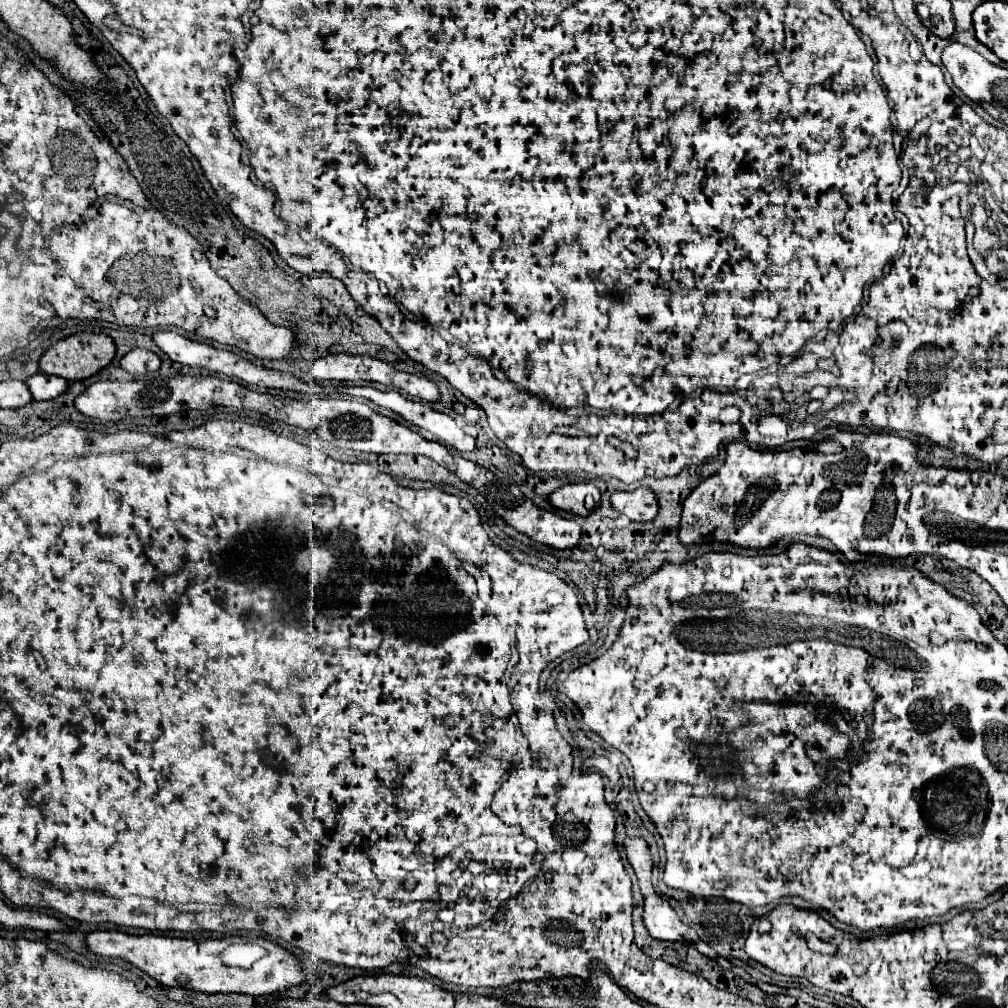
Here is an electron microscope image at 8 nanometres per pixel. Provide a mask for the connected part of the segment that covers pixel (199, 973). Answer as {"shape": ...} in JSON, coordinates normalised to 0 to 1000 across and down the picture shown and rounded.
{"shape":[[[88,925],[84,931],[86,942],[96,946],[96,948],[108,948],[108,950],[120,950],[126,952],[128,956],[136,958],[138,962],[146,964],[150,970],[164,978],[182,978],[182,980],[191,980],[197,984],[213,986],[213,984],[239,984],[239,986],[249,986],[249,988],[261,988],[261,986],[271,986],[279,984],[291,976],[299,976],[303,972],[299,956],[289,948],[283,940],[263,933],[263,931],[243,931],[243,935],[253,935],[265,942],[261,950],[257,950],[249,960],[233,960],[233,958],[223,958],[219,956],[219,944],[235,935],[231,929],[221,931],[221,933],[211,933],[211,931],[197,931],[197,933],[184,933],[184,931],[170,931],[170,929],[160,929],[160,927],[144,927],[144,929],[130,929],[124,925]]]}

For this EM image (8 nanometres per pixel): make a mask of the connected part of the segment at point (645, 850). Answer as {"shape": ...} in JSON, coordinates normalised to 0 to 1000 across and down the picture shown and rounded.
{"shape":[[[620,831],[618,833],[620,845],[622,845],[622,853],[626,857],[632,873],[638,875],[638,889],[650,889],[648,879],[644,877],[644,881],[640,879],[642,875],[646,875],[646,866],[648,861],[647,848],[645,841],[640,833],[637,831]]]}

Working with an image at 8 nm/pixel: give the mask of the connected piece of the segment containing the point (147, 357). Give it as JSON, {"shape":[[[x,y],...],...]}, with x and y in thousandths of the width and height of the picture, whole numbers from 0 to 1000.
{"shape":[[[134,345],[120,355],[120,365],[130,371],[136,371],[136,373],[146,371],[146,369],[154,369],[158,365],[158,361],[160,361],[158,353],[154,349],[142,347],[142,345]]]}

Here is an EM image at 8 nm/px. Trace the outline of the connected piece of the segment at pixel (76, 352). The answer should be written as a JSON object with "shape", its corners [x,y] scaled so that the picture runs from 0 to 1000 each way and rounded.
{"shape":[[[80,329],[72,331],[68,335],[63,335],[55,339],[39,357],[39,369],[61,373],[66,377],[84,377],[92,371],[96,371],[100,365],[104,365],[114,353],[114,341],[106,331],[94,331],[94,329]]]}

